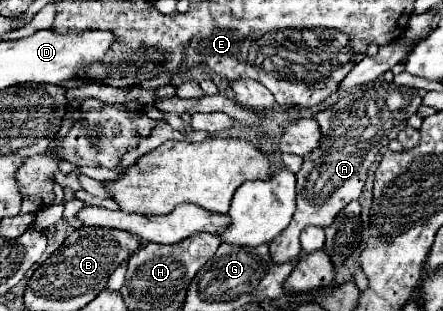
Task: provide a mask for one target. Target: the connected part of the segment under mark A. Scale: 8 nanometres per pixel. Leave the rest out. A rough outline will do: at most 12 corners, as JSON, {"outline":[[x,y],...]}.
{"outline":[[377,79],[315,115],[323,139],[297,173],[297,209],[269,243],[301,255],[359,199],[379,149],[421,97]]}

